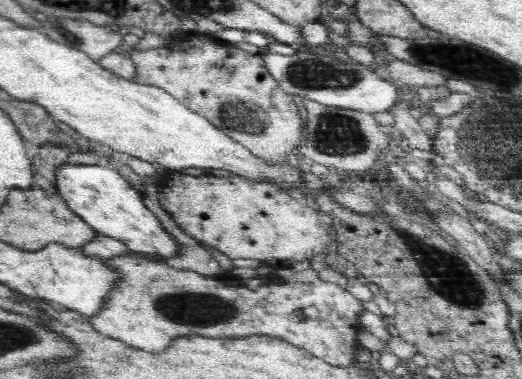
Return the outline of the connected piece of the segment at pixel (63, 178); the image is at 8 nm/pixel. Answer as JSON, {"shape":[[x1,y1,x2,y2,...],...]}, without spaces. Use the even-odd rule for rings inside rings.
{"shape":[[69,163,58,166,54,172,55,192,68,203,68,208,89,226,107,236,124,242,133,252,145,252,150,257,166,259,175,256,178,242,171,238,153,212,145,207,140,191,111,166,105,163,97,165,73,165]]}

